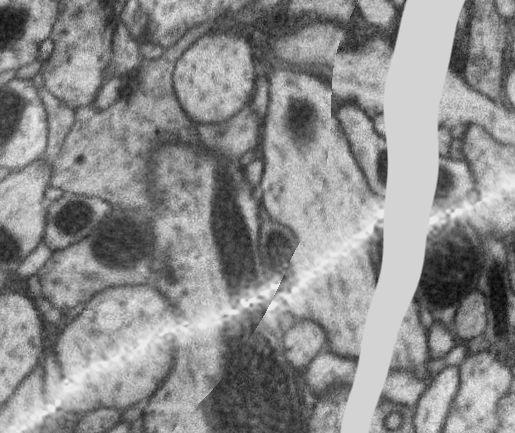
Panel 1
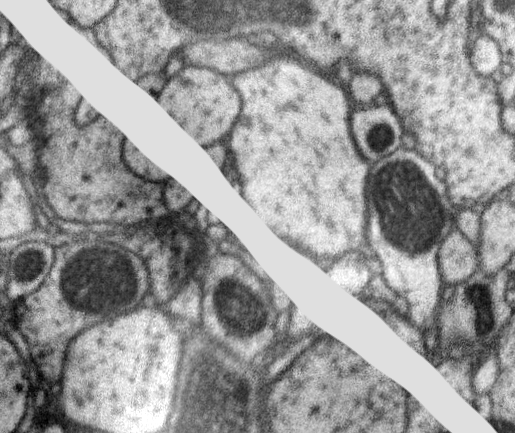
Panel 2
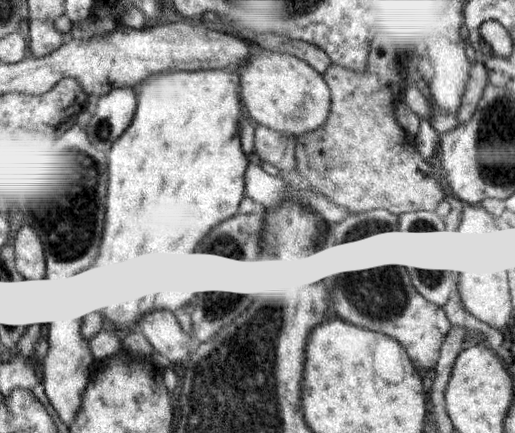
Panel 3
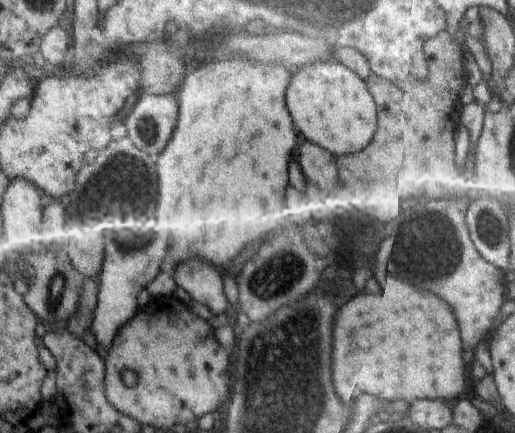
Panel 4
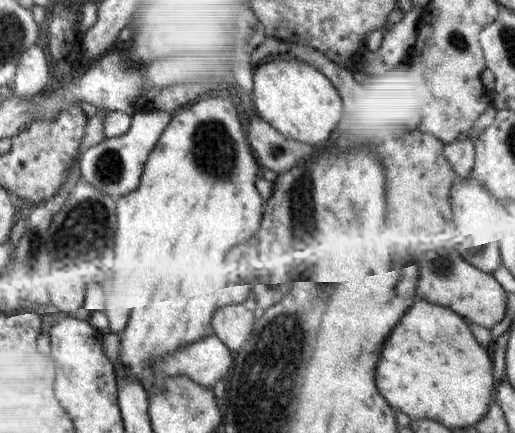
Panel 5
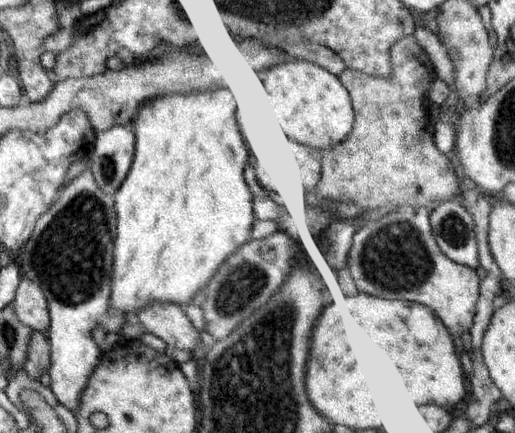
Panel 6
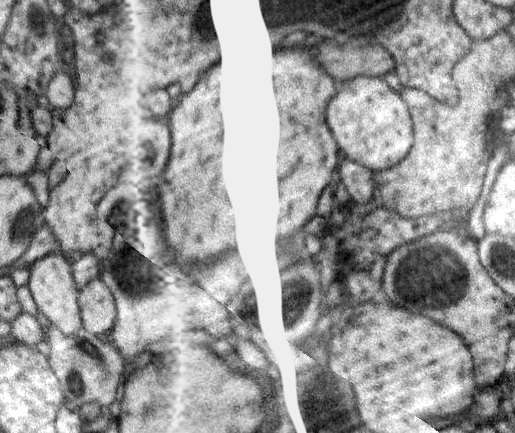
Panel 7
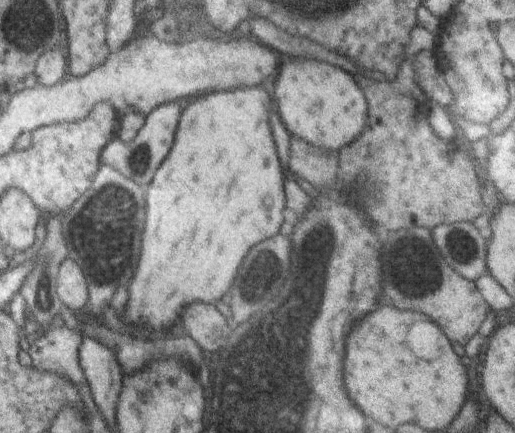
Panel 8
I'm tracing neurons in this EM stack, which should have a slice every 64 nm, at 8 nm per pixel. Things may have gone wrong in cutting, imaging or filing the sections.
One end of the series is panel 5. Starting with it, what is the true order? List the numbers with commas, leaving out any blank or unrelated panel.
5, 1, 8, 3, 6, 4, 2, 7

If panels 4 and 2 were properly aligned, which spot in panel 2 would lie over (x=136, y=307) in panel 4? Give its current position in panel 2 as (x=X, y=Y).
(x=403, y=315)

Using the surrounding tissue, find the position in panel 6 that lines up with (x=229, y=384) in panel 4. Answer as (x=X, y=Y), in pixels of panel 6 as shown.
(x=203, y=411)

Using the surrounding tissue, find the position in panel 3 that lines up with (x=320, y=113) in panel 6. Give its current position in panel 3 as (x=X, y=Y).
(x=299, y=107)

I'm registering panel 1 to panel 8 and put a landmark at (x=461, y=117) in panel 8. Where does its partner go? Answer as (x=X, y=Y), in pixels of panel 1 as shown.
(x=85, y=93)

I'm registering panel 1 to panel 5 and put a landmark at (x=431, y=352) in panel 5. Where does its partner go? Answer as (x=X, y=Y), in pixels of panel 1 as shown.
(x=123, y=335)

